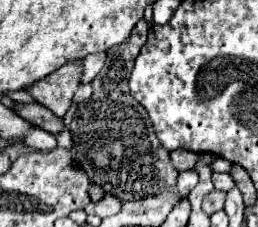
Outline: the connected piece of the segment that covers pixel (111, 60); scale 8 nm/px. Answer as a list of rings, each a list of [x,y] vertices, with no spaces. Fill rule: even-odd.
[[[140,19],[124,43],[106,51],[106,63],[92,81],[92,95],[88,101],[78,105],[74,121],[70,123],[76,161],[96,185],[124,201],[136,195],[136,191],[158,195],[160,191],[174,187],[178,179],[178,171],[170,163],[168,151],[154,135],[148,113],[138,105],[128,89],[128,77],[132,73],[136,53],[140,53],[140,47],[146,41],[148,29],[150,23]]]

